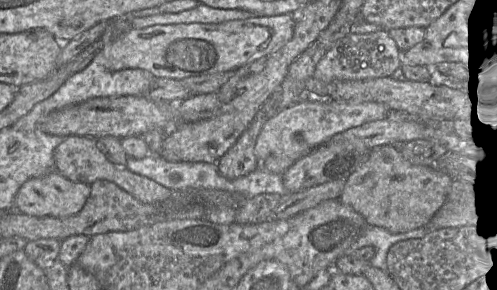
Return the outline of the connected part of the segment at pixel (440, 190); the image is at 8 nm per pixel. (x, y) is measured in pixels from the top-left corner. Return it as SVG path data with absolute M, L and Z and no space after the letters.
M393 145L371 149L364 162L344 183L338 200L361 215L367 225L392 234L420 228L430 221L445 202L452 179L425 165L407 161Z

